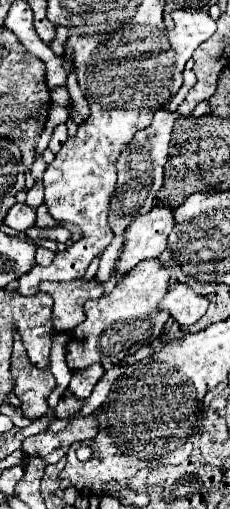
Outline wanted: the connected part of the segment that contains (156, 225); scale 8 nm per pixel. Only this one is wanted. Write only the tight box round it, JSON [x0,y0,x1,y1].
[116,206,174,280]

